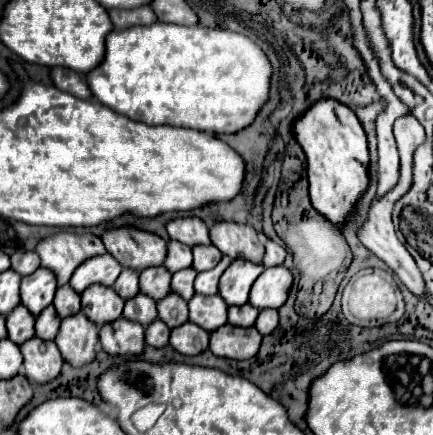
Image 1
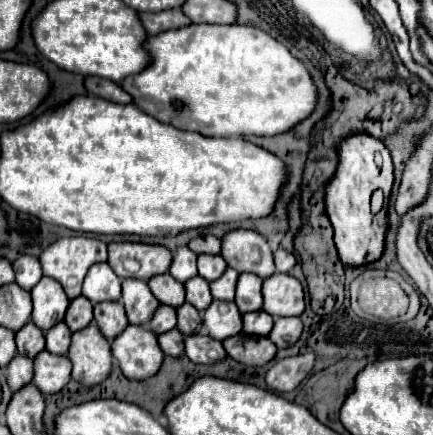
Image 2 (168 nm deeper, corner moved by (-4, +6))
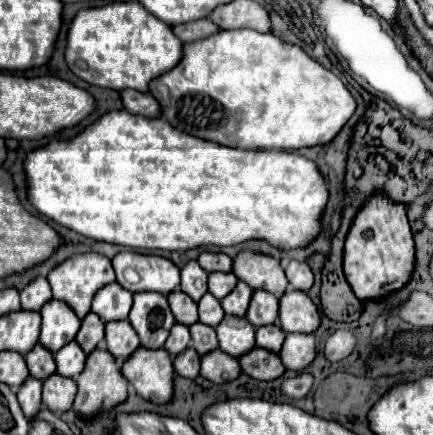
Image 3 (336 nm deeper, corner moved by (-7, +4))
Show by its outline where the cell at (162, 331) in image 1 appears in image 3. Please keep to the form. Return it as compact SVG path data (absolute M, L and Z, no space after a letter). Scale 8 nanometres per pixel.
M189 348L181 356L177 356L173 364L175 364L175 372L179 376L195 380L199 376L199 370L201 370L201 356L193 348Z

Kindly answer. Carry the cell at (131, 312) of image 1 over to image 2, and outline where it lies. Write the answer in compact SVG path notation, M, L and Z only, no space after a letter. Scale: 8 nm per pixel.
M160 304L160 306L156 308L156 312L152 314L148 326L150 326L150 330L152 330L154 334L162 334L162 332L166 332L166 330L172 330L172 328L176 326L176 310L174 310L172 306Z

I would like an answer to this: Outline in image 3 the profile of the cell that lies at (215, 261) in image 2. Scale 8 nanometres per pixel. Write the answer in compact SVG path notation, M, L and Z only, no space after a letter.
M209 274L209 292L217 298L223 300L235 286L237 286L237 278L233 274Z

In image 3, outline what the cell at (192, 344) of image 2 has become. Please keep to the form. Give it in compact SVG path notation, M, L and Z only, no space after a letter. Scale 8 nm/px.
M213 350L201 360L201 376L215 384L225 384L241 376L241 366L233 356L227 356L221 350Z

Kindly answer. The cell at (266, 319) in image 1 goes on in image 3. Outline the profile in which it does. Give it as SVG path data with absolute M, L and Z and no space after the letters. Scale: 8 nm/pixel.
M287 334L283 348L281 348L281 360L287 370L301 372L311 362L315 360L317 348L315 348L315 338L313 336L303 336L303 334Z

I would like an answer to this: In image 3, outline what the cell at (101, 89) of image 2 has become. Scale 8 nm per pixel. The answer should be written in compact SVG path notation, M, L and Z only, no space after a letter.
M125 90L121 92L123 106L131 114L141 114L145 118L159 118L161 116L161 106L151 94L143 94L137 90Z

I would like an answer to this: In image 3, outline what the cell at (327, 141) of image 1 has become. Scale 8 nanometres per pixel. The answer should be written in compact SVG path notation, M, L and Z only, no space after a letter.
M385 194L373 196L347 234L343 268L359 300L385 300L389 294L405 288L415 268L415 240L405 206L391 202Z

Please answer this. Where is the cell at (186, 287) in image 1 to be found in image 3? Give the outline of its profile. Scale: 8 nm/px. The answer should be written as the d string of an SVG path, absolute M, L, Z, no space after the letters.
M209 292L207 296L203 296L203 300L199 300L199 322L211 326L211 328L217 328L223 320L225 312L221 308L221 302L215 300Z

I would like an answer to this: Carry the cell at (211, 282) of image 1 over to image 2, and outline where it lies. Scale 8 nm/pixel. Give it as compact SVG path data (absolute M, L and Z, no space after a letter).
M226 268L224 274L220 276L220 280L214 280L210 282L210 292L214 298L218 300L232 300L234 298L234 286L236 286L236 278L238 278L238 272L234 268Z

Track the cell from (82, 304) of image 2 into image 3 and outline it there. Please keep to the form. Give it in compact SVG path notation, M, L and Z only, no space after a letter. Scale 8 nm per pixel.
M93 312L87 314L87 320L81 322L81 330L79 336L75 338L77 344L81 346L81 350L85 354L91 354L105 338L105 324L103 320L99 320L99 316L95 316Z

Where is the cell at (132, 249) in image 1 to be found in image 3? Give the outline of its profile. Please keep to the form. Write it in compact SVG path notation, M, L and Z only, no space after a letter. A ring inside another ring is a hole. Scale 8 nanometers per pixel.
M121 252L113 258L113 268L117 274L117 282L129 290L131 294L137 292L159 292L169 296L179 288L179 268L163 258L153 254L139 254L139 252ZM127 268L139 272L141 280L137 284L129 284L123 276Z

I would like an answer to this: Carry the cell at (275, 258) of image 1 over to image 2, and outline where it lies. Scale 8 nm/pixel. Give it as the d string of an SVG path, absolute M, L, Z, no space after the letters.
M278 248L274 252L274 264L276 264L276 272L290 272L296 264L296 258L292 252L286 252L284 248Z

